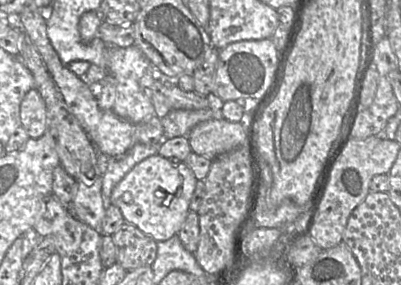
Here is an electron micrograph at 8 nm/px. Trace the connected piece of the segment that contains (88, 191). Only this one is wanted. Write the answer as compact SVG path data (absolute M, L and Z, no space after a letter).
M99 152L100 176L96 181L82 182L77 185L76 193L71 202L71 212L82 222L93 229L100 230L106 214L102 197L104 173L108 166L109 157Z

